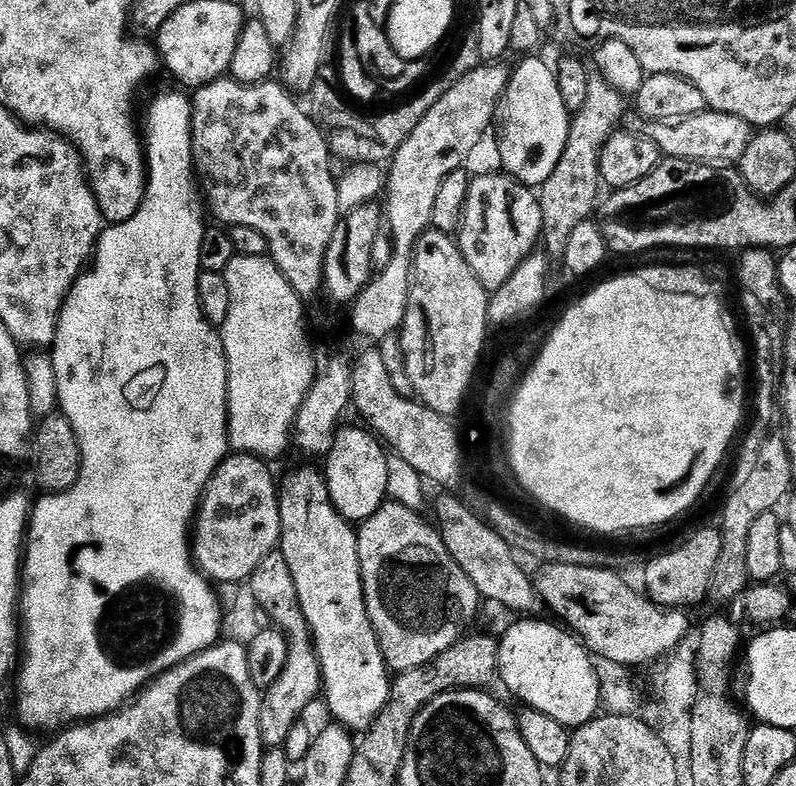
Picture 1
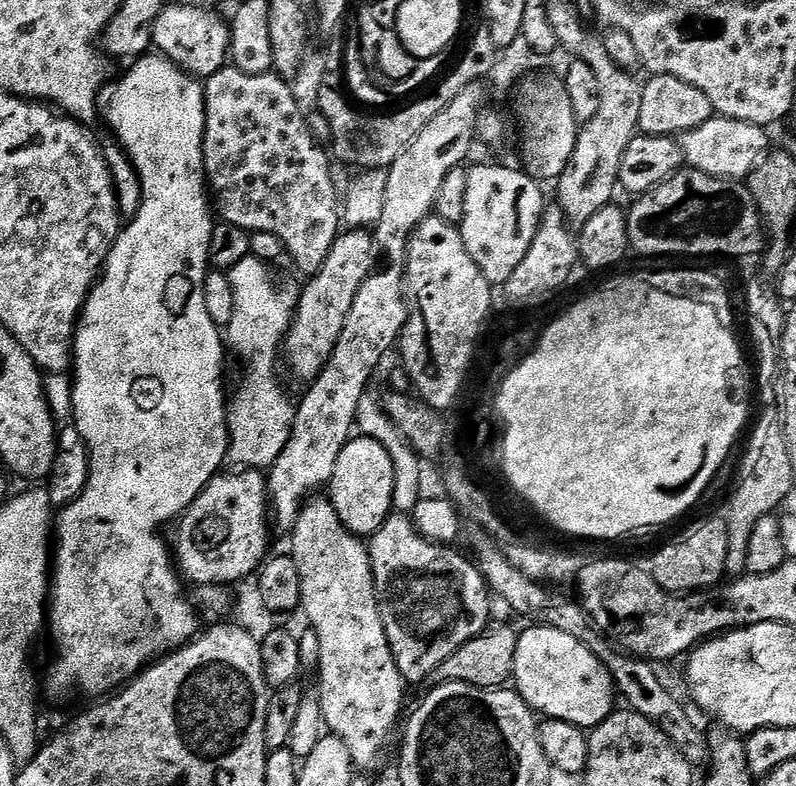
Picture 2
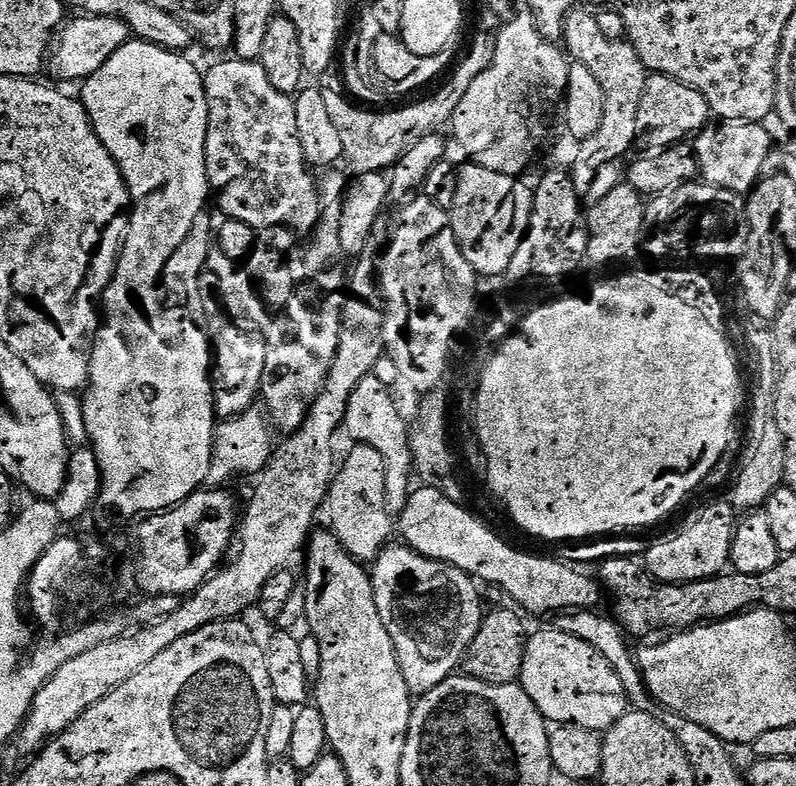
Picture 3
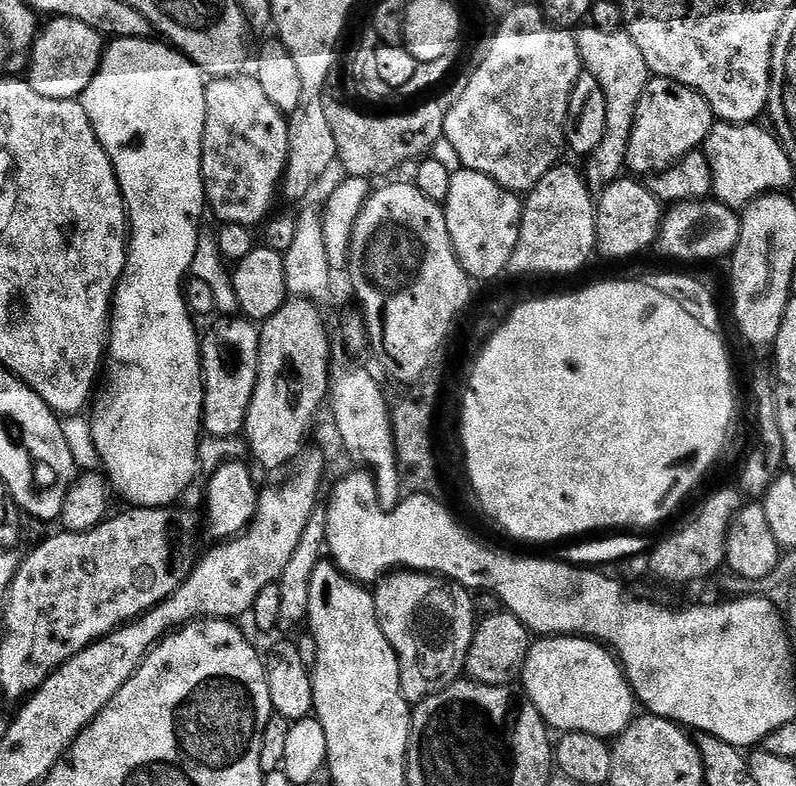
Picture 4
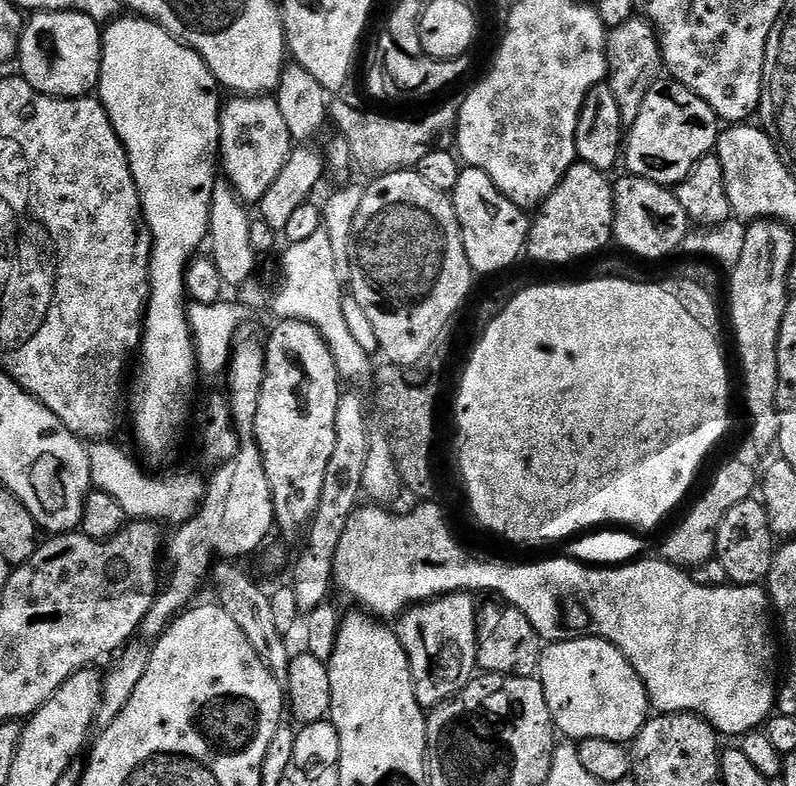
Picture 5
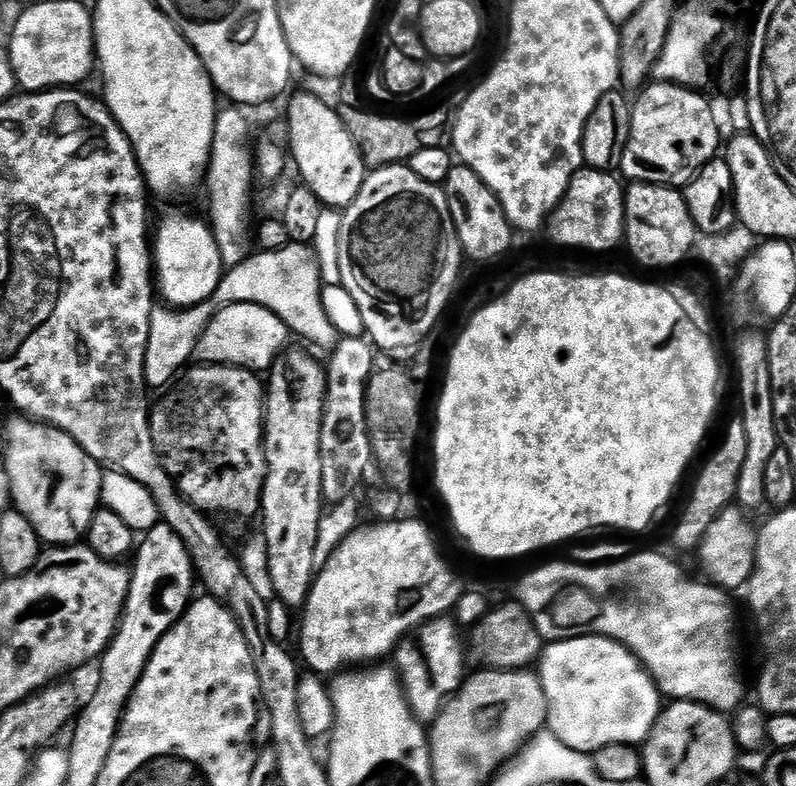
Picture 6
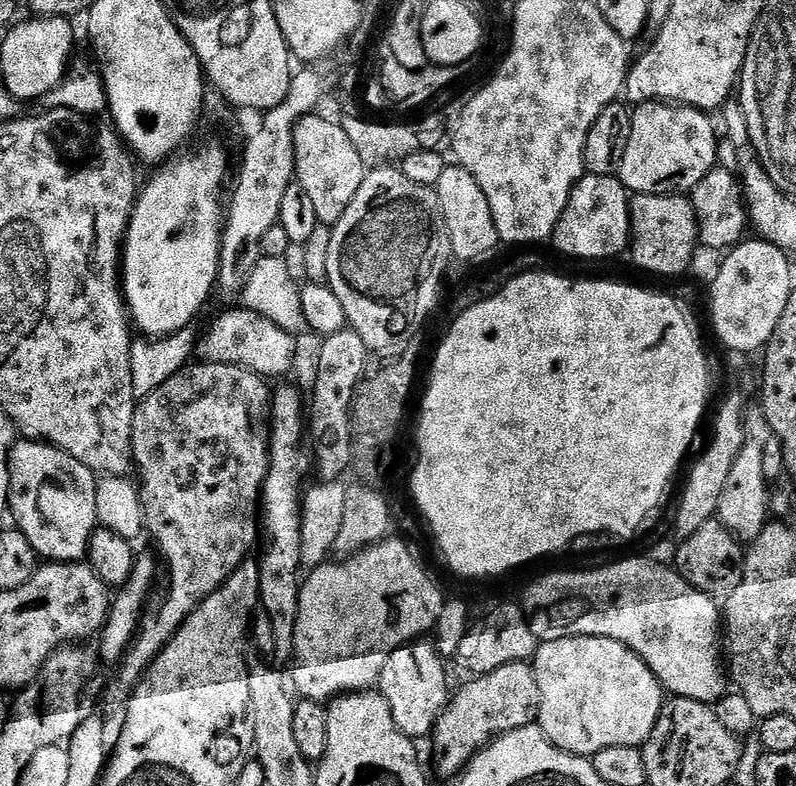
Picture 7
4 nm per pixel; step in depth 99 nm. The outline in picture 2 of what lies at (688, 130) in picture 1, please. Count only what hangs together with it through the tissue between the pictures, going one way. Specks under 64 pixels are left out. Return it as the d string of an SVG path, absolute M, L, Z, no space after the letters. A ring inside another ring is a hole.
M714 114L702 126L683 133L678 143L684 155L684 164L704 172L707 176L716 176L719 180L743 181L752 169L760 163L769 151L768 136L763 127L741 120L729 120L727 116Z

